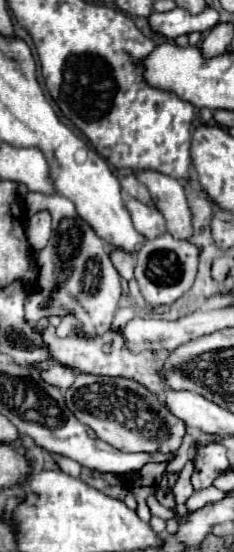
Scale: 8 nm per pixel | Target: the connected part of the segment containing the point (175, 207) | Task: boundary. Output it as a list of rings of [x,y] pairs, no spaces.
[[[153,170],[139,174],[139,180],[149,188],[157,210],[163,214],[167,222],[167,232],[179,240],[191,238],[193,218],[183,186],[175,178]]]

